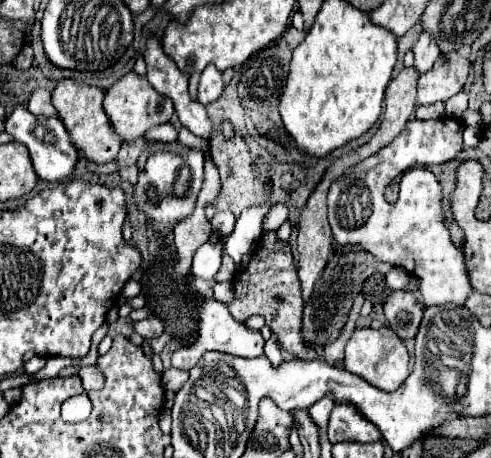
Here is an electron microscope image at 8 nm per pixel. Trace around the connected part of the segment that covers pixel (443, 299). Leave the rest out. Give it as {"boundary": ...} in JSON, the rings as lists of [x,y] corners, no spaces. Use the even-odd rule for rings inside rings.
{"boundary":[[[438,118],[438,120],[410,120],[406,128],[376,154],[376,164],[368,170],[354,170],[348,168],[342,176],[342,184],[332,184],[328,192],[328,220],[334,234],[334,240],[338,244],[358,244],[364,250],[372,252],[378,260],[398,264],[404,270],[408,270],[412,276],[420,280],[420,294],[424,298],[424,306],[462,306],[464,298],[470,294],[472,286],[468,282],[466,266],[464,266],[464,254],[454,248],[448,228],[442,224],[442,210],[428,210],[428,206],[420,210],[418,204],[388,204],[384,200],[386,186],[400,174],[406,174],[412,168],[420,166],[432,166],[432,164],[444,164],[452,160],[462,148],[462,130],[464,124],[454,118]]]}

